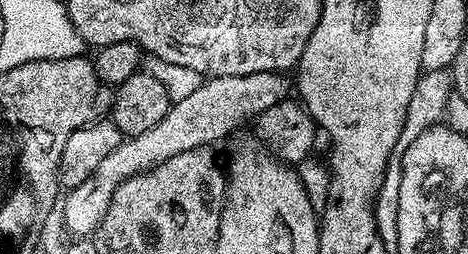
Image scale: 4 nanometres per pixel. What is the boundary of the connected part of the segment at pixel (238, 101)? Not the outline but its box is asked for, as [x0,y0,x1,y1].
[62,71,293,237]

